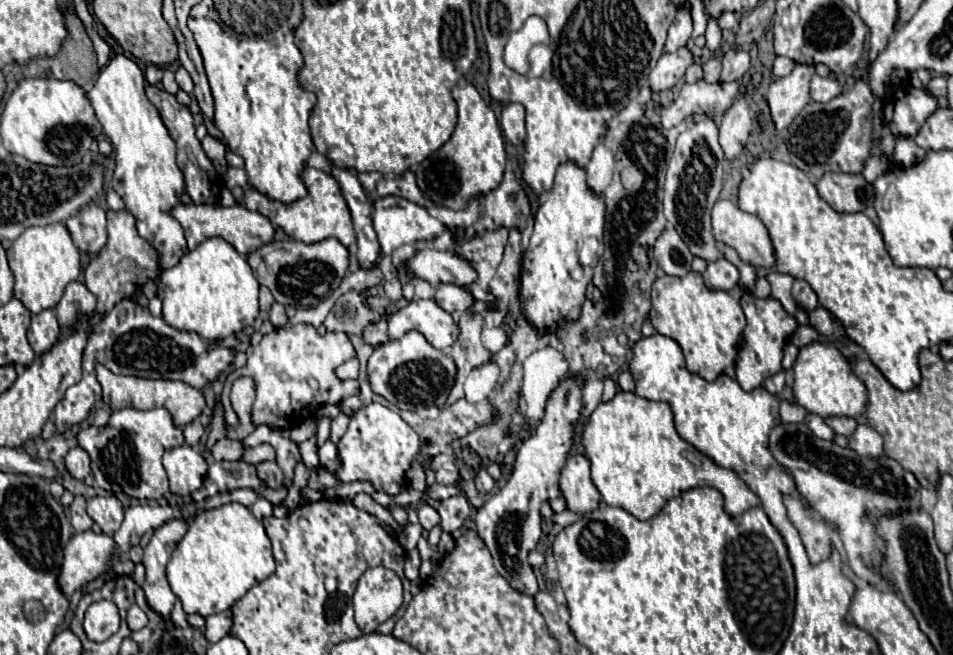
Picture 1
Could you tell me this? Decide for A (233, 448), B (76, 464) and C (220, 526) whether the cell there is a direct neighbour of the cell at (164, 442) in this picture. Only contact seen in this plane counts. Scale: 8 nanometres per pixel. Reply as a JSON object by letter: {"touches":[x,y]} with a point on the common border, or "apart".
{"A":"apart","B":{"touches":[88,457]},"C":"apart"}

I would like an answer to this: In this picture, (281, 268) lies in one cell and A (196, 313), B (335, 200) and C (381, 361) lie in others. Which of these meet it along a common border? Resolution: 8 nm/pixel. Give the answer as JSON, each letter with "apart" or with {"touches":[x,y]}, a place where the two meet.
{"A":{"touches":[252,271]},"B":{"touches":[320,240]},"C":"apart"}

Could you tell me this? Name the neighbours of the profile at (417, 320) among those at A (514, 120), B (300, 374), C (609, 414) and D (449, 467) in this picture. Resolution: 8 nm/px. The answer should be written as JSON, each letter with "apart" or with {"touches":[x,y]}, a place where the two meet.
{"A":"apart","B":"apart","C":"apart","D":"apart"}

